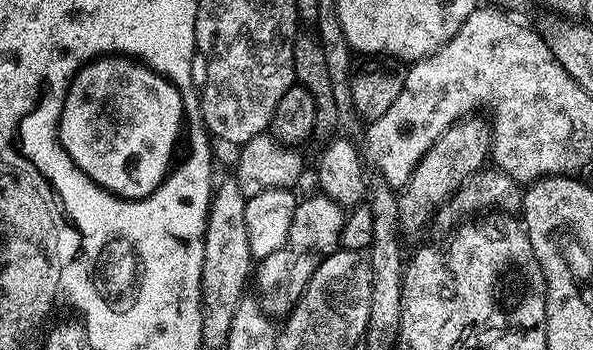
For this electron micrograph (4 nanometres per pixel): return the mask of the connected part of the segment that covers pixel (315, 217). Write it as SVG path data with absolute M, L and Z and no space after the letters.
M314 193L310 199L302 198L298 202L295 217L291 221L291 233L287 233L287 241L283 245L283 249L271 253L271 257L260 260L255 271L255 283L257 279L258 291L256 294L263 304L266 315L270 317L288 316L299 301L301 294L307 289L318 265L328 255L338 250L345 217L346 212L338 203L320 193Z

